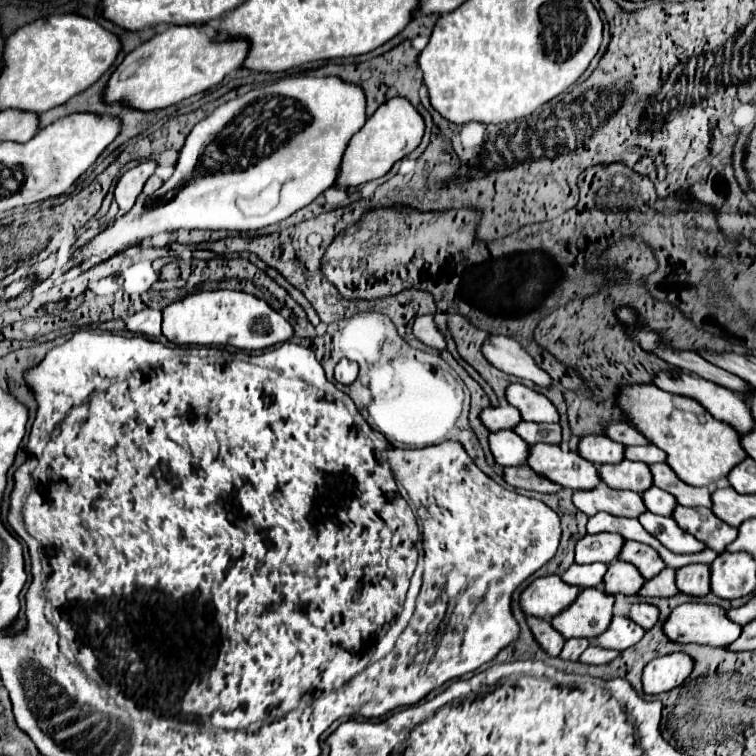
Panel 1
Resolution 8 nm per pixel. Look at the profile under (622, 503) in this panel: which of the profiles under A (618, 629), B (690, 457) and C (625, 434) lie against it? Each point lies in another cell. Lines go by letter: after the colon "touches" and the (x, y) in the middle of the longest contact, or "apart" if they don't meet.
A: apart
B: apart
C: apart

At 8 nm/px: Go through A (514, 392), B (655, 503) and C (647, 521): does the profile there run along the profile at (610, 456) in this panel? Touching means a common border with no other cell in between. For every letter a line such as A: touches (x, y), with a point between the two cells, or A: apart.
A: apart
B: apart
C: apart

